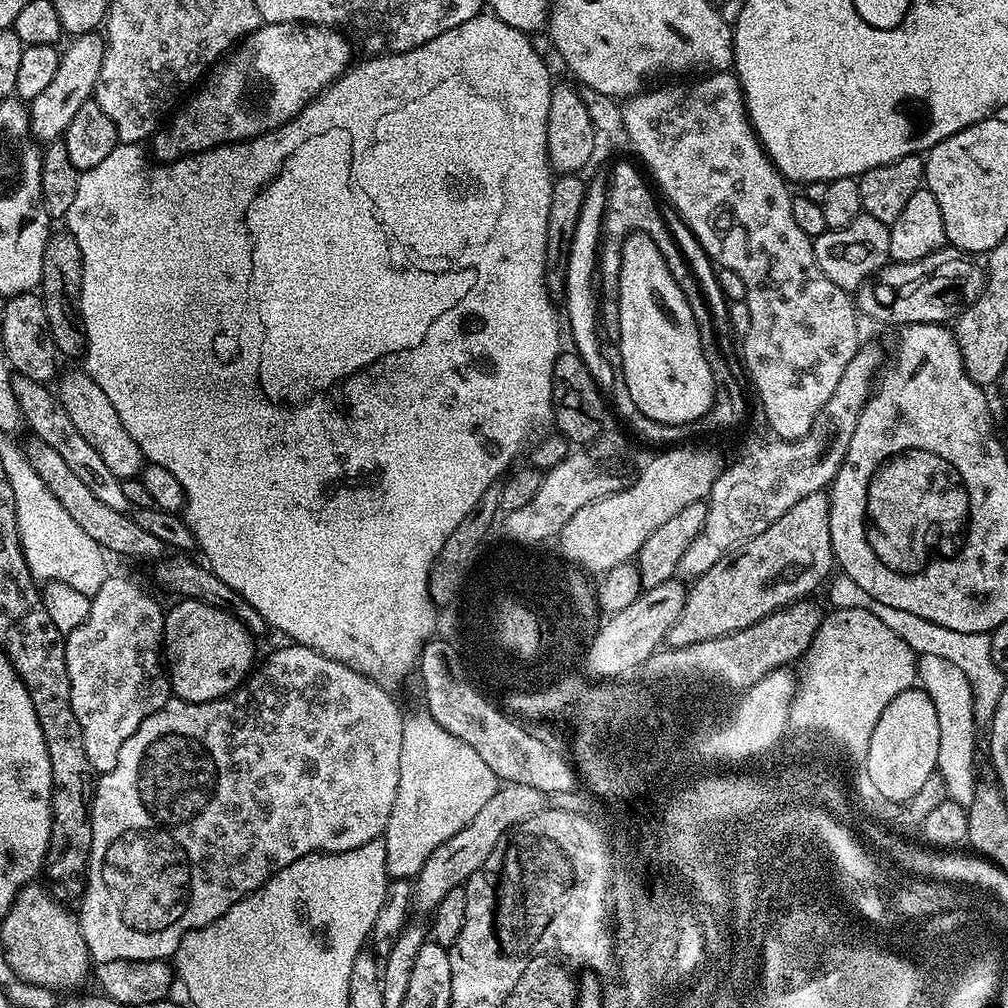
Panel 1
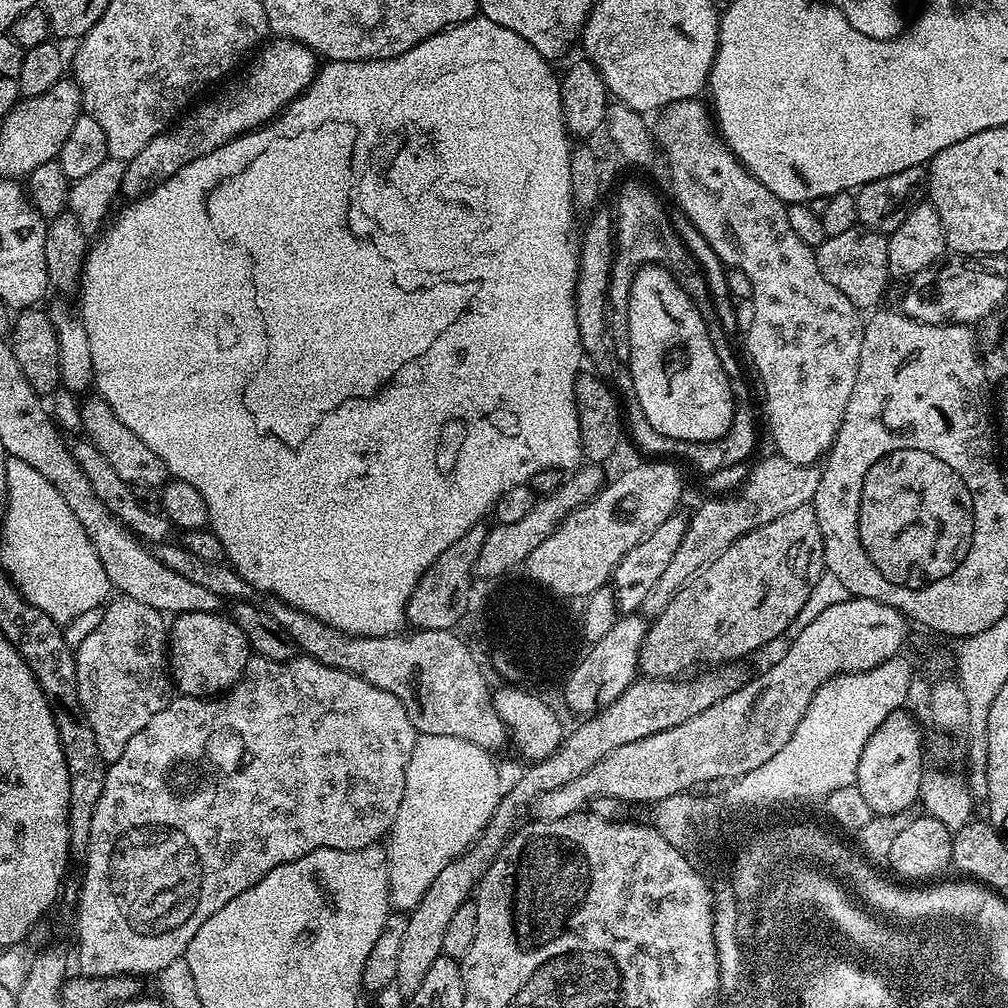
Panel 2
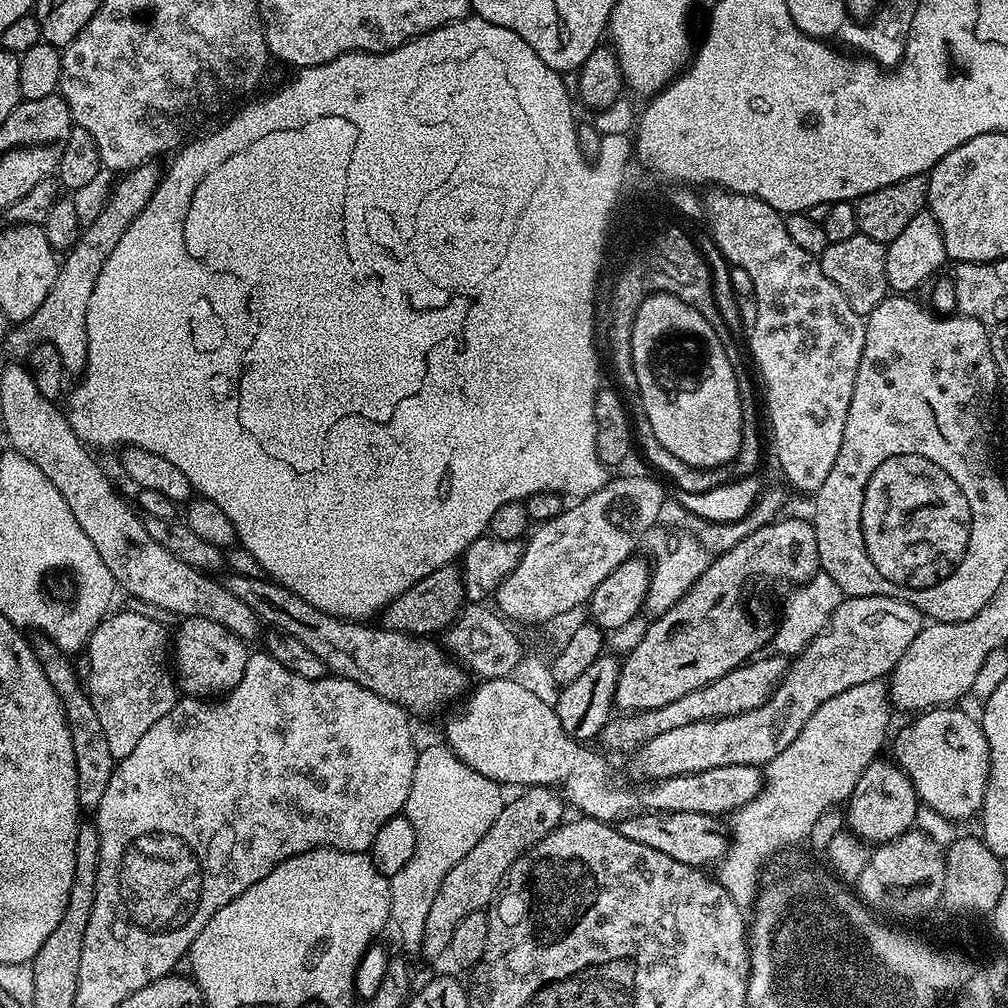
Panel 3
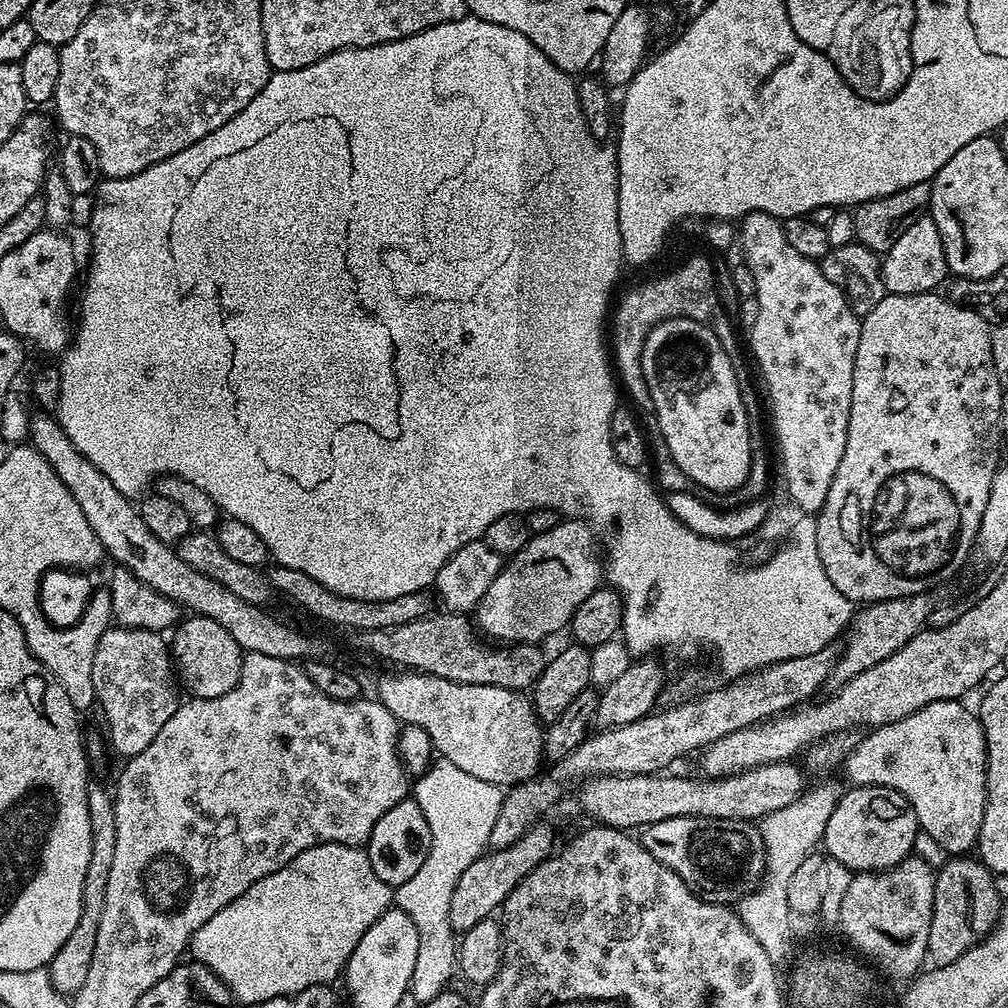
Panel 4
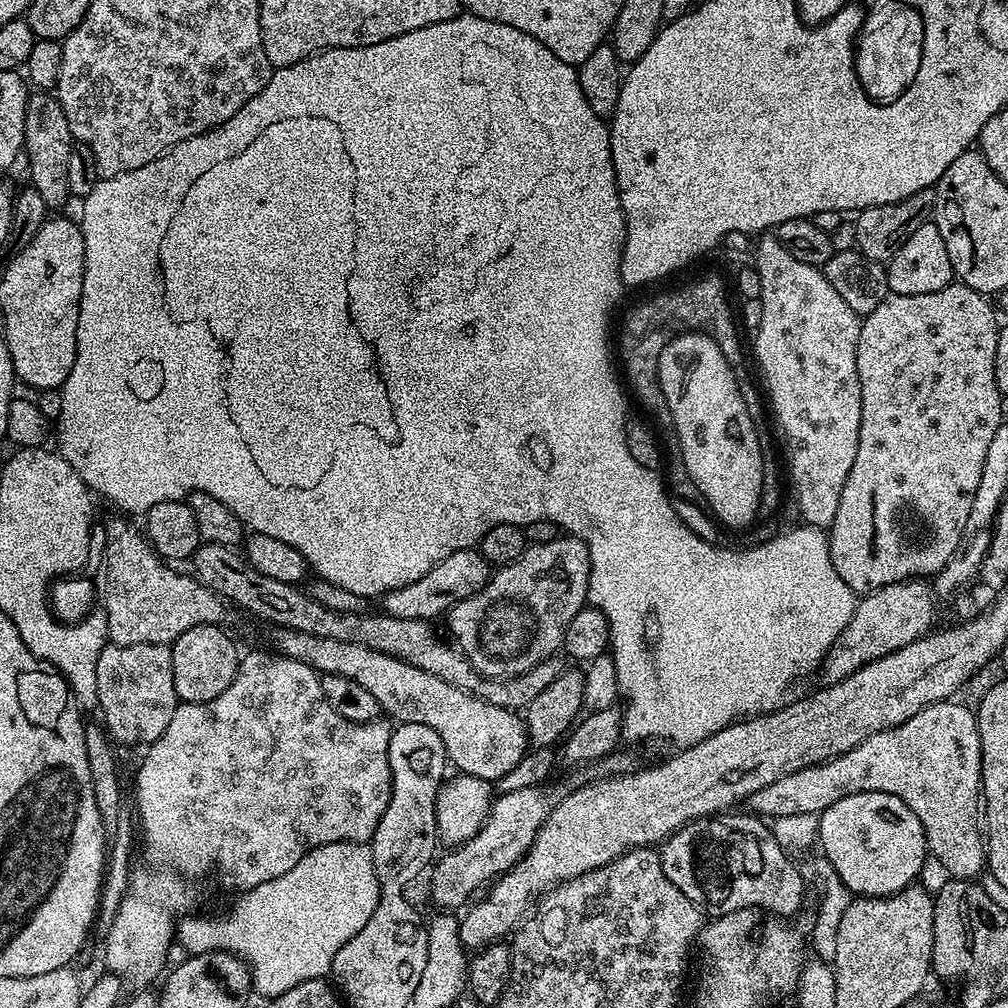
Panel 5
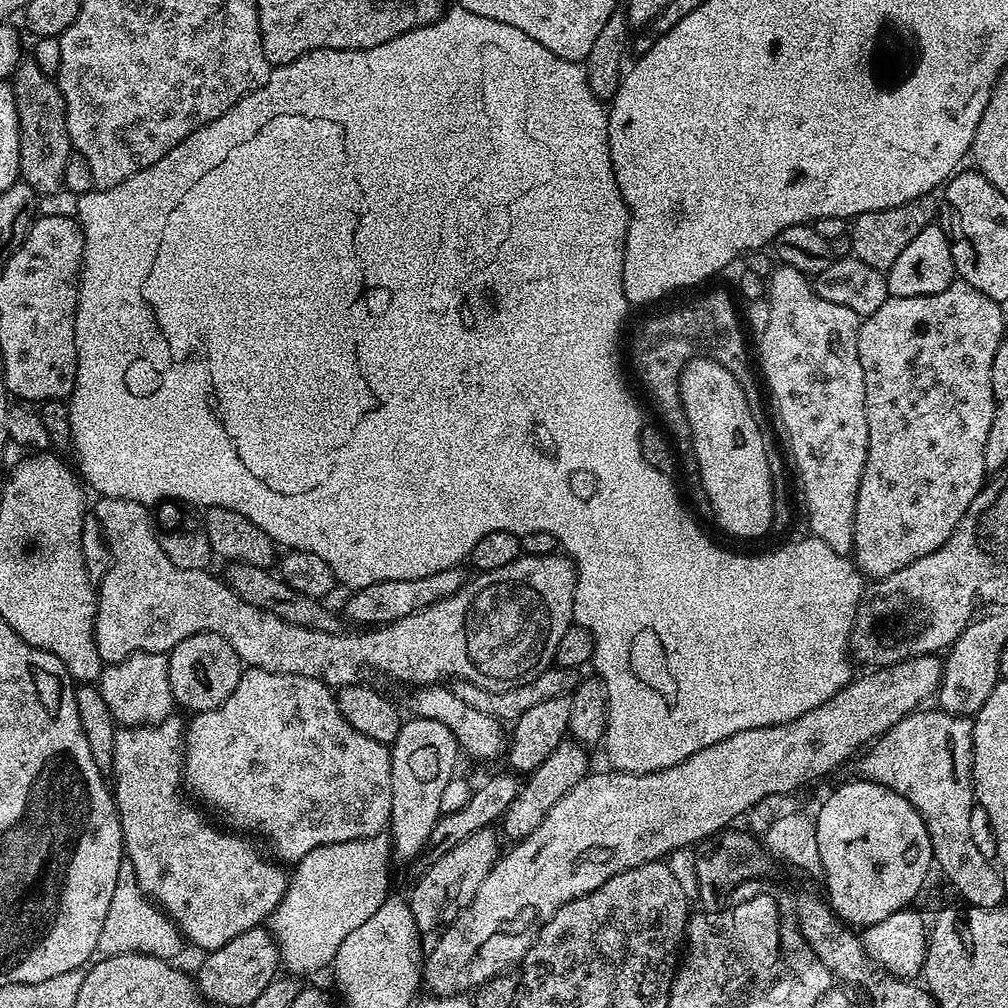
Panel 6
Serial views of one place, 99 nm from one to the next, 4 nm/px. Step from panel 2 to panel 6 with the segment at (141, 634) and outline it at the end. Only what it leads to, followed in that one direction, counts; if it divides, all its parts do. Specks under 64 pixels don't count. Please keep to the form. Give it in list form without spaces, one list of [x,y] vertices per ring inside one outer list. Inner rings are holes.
[[[132,652],[122,662],[107,665],[101,671],[98,687],[117,725],[125,728],[160,724],[167,716],[173,715],[170,666],[163,652]]]

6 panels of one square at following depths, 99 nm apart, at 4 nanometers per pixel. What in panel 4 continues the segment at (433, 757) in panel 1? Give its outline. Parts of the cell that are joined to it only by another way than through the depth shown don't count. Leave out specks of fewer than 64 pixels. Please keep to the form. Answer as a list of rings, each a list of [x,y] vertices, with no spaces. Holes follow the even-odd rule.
[[[443,758],[429,764],[415,781],[414,798],[422,814],[426,814],[426,826],[430,826],[430,854],[426,854],[426,862],[422,862],[414,878],[395,885],[394,904],[407,914],[418,934],[418,956],[410,989],[417,1005],[423,1006],[445,991],[451,985],[448,983],[452,975],[457,975],[458,940],[450,926],[450,898],[462,870],[489,847],[490,830],[498,822],[505,795],[501,785],[482,782],[482,778],[466,774],[466,770]]]

